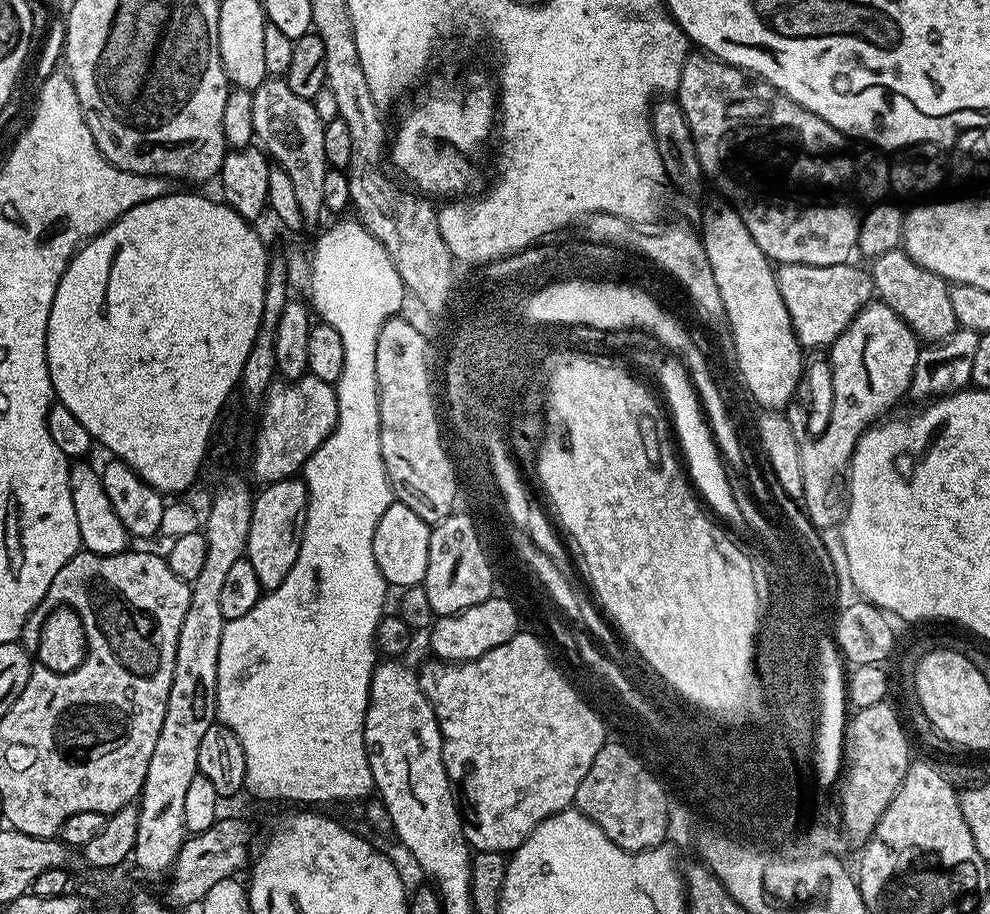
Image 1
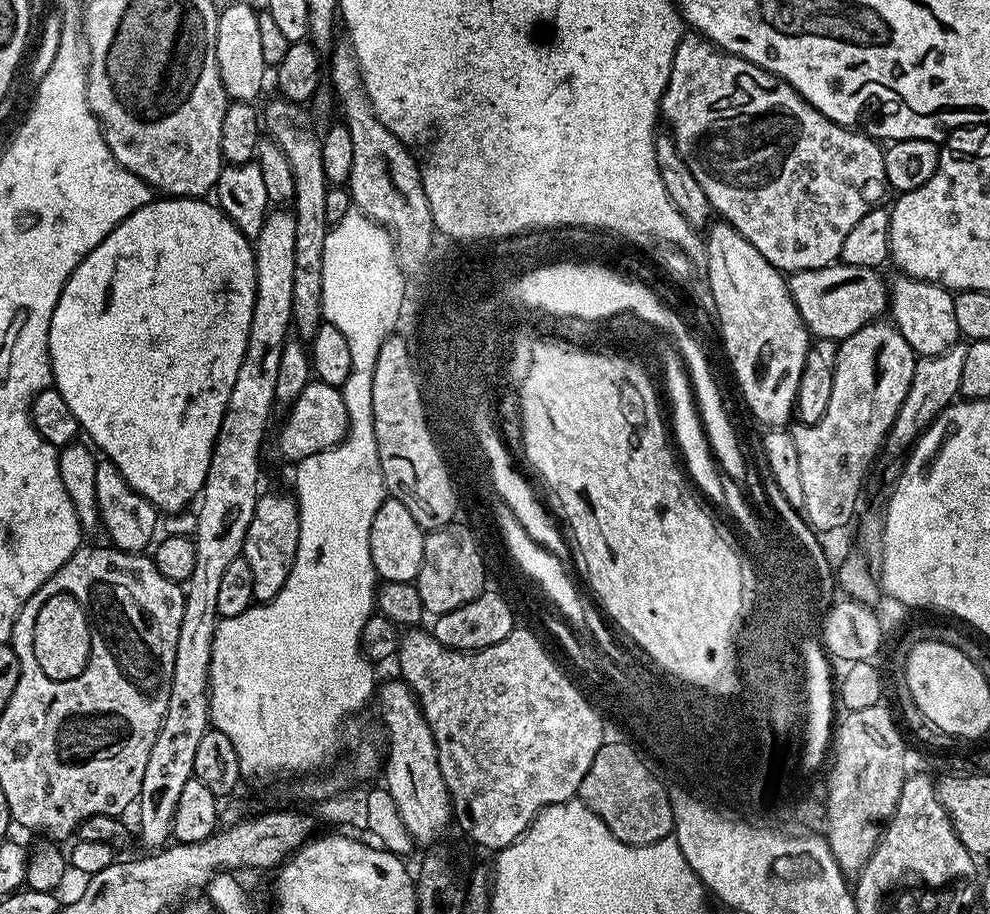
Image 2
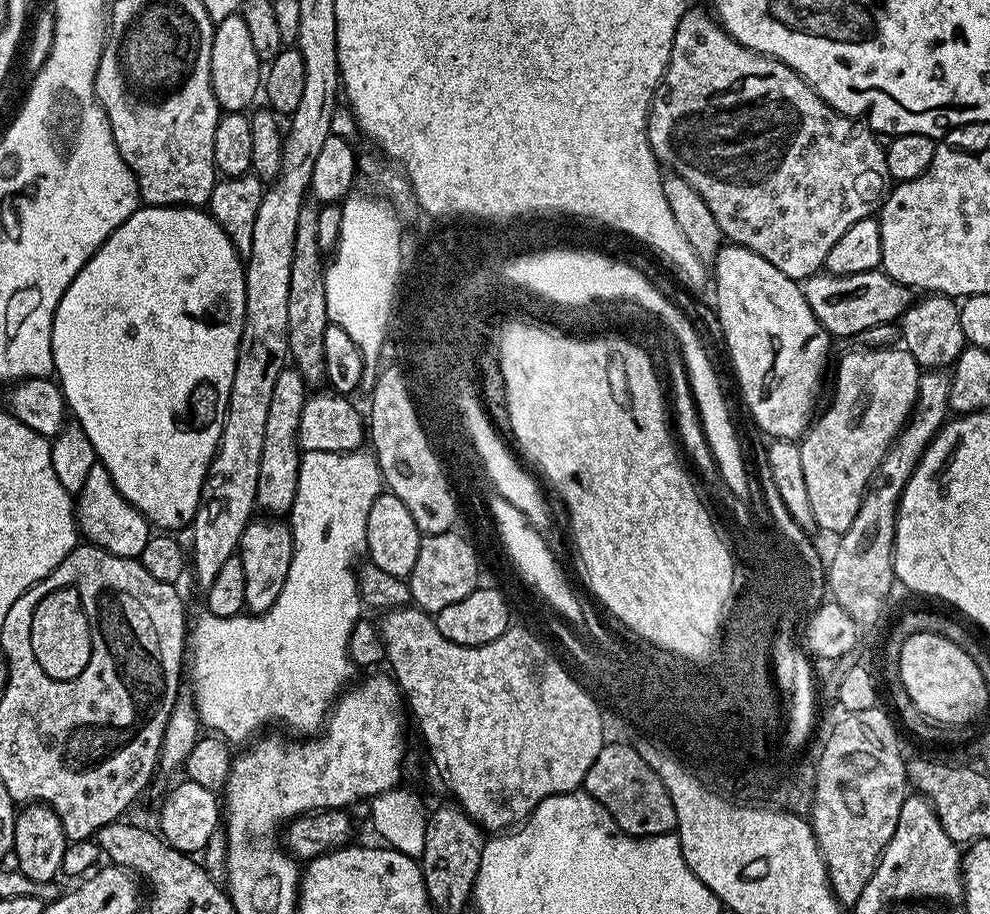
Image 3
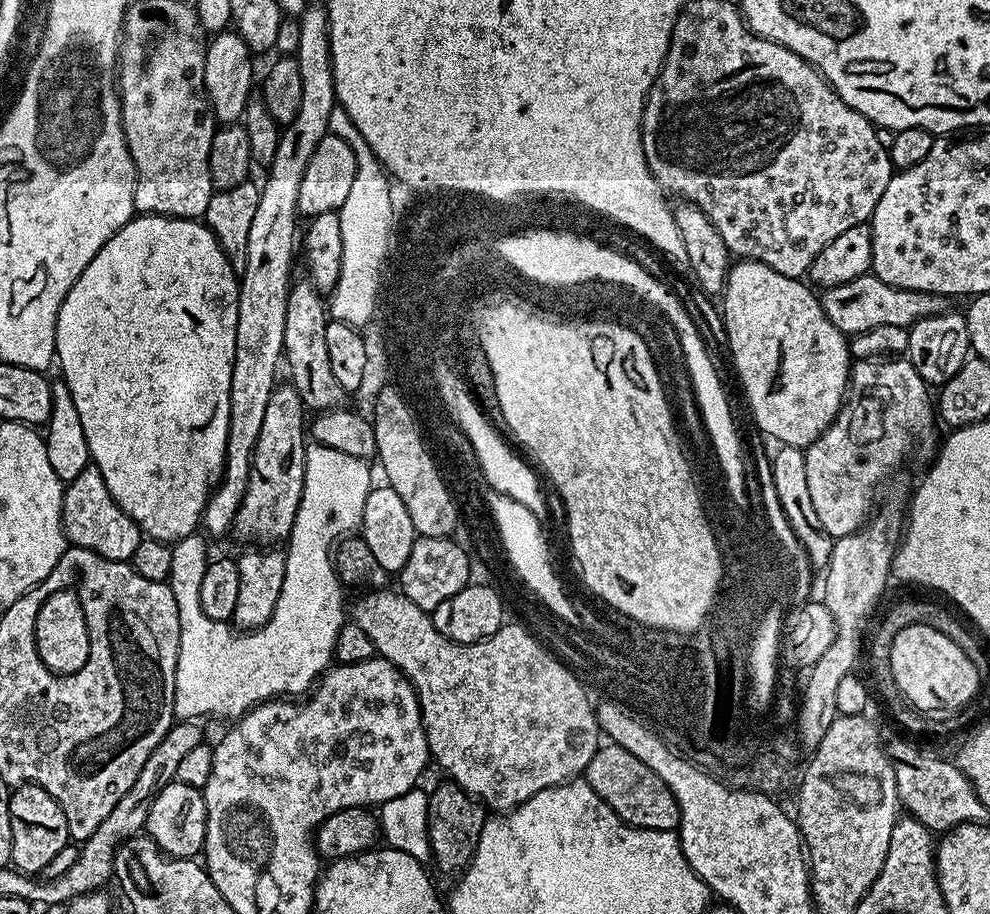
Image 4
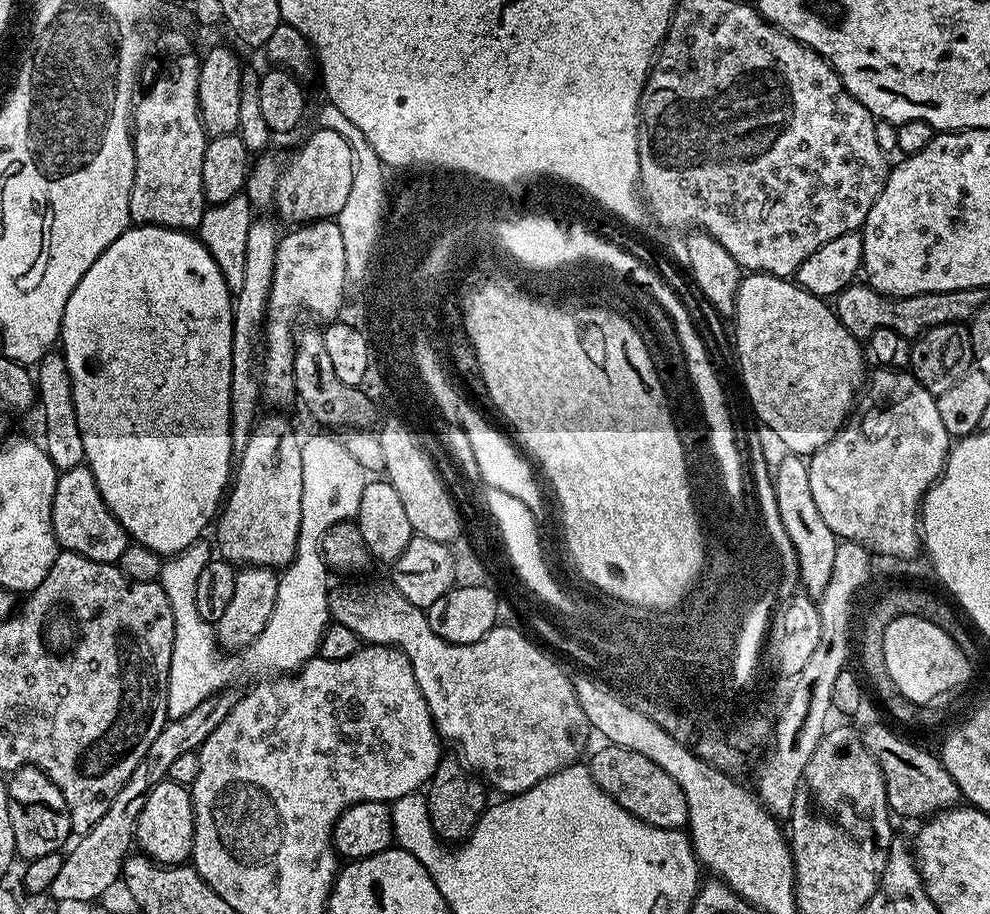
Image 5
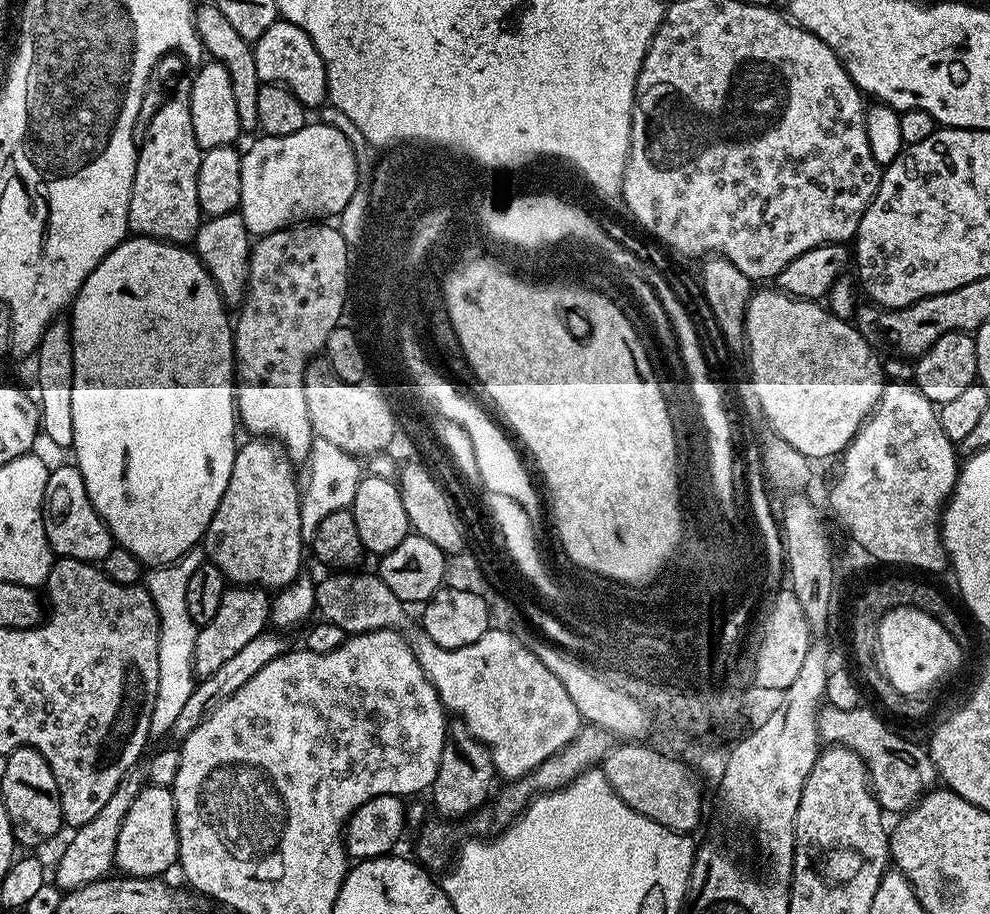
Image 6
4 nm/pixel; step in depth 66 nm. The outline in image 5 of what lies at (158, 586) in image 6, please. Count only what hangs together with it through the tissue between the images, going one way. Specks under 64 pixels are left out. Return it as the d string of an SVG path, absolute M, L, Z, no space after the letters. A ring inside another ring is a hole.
M207 539L195 540L186 550L169 556L161 563L160 579L166 598L172 607L174 616L174 644L170 654L168 667L168 701L166 710L169 720L182 718L182 714L190 714L194 706L217 695L225 687L224 684L236 672L236 664L227 660L216 642L213 625L205 622L202 614L198 614L198 606L194 602L194 590L198 586L198 574L207 566L214 548Z

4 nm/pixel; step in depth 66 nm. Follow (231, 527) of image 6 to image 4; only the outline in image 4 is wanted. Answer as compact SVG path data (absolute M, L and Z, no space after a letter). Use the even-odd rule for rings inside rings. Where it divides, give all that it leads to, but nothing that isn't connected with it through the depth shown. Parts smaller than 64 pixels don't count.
M291 382L277 383L270 394L270 402L266 402L266 415L262 417L262 430L258 434L258 442L254 446L250 478L246 486L246 494L242 498L242 506L238 506L238 514L234 525L235 535L240 535L244 540L252 540L256 546L272 546L280 540L287 541L292 532L294 518L298 514L298 502L302 498L304 485L304 467L306 458L306 409L302 398L298 398L298 390Z

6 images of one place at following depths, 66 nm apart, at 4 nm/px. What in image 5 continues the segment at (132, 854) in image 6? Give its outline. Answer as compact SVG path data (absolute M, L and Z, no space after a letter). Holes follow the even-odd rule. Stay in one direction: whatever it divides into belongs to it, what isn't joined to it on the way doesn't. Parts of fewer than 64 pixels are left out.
M167 778L158 781L145 796L142 812L138 814L135 847L149 860L161 866L180 866L192 855L193 838L194 810L189 789Z

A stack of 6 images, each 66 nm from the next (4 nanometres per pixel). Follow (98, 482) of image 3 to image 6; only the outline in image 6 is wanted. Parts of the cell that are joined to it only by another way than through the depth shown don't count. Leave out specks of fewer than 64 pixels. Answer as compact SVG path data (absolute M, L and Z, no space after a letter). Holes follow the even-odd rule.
M75 463L60 464L49 471L44 495L44 529L53 553L66 560L99 565L114 547L110 530L98 510L94 510L90 494L86 494L86 482Z

